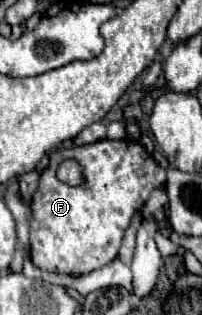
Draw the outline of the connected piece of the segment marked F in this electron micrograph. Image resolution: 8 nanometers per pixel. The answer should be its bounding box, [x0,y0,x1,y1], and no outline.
[30,138,166,276]

